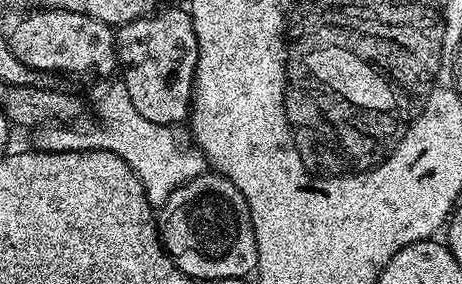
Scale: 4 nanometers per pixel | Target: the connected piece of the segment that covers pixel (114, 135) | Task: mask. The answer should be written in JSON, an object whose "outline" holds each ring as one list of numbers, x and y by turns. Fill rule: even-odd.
{"outline":[[115,82,98,100,98,125,95,128,81,132,78,126,42,126,33,133,33,147,43,152,114,152,140,178,151,208,160,210,181,184,208,172,202,151,189,143,181,144,174,132,177,131,169,124,148,122,148,118,132,106,126,85]]}

